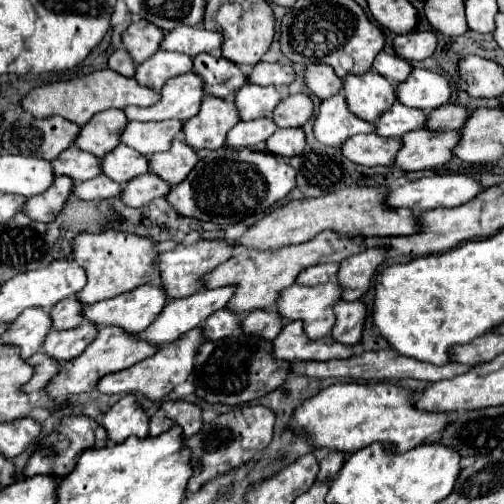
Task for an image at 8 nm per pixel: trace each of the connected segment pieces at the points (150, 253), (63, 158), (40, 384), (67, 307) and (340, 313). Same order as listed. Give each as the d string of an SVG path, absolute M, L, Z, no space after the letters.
M103 231L103 233L81 233L71 243L71 259L81 265L87 273L87 285L77 293L83 305L93 305L103 299L117 297L139 285L159 285L159 273L151 267L157 259L155 243L147 237L123 233L123 231Z
M69 147L65 149L55 161L51 161L55 175L67 175L77 183L89 181L97 175L101 175L101 159L95 157L93 153L81 151L79 147Z
M37 353L37 355L29 357L25 363L29 363L35 369L33 379L29 383L25 383L25 393L43 391L45 385L51 381L51 377L57 375L57 371L59 371L59 363L49 359L45 353Z
M69 297L69 299L63 299L61 303L57 303L49 311L49 317L53 319L53 329L65 331L65 329L79 327L83 323L81 321L81 309L83 309L83 305L77 303L75 297Z
M337 301L333 305L335 313L335 325L331 329L333 341L341 345L357 345L361 339L363 331L363 321L365 321L365 305L361 301Z

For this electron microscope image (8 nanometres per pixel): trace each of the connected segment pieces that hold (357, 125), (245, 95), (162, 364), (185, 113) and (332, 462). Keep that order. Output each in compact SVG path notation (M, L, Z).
M337 93L325 99L315 115L315 137L331 147L341 147L349 137L357 133L373 133L375 123L365 123L357 119L345 103L345 95Z
M247 83L245 87L241 87L235 93L235 103L239 107L241 119L243 121L251 121L251 119L259 119L259 117L269 117L273 113L273 109L287 97L287 89L283 93L283 89L279 87L261 87L261 85L253 85Z
M195 327L191 331L187 331L185 335L181 335L179 339L175 339L173 343L167 343L163 347L159 347L155 351L155 355L135 363L129 369L117 371L113 375L105 375L99 383L97 383L97 391L105 393L105 395L119 395L119 393L141 393L151 401L157 401L161 397L165 397L167 393L173 391L175 385L183 383L191 373L193 373L193 357L197 353L197 345L203 343L201 337L201 327Z
M185 73L169 79L161 91L161 101L151 107L127 107L125 115L135 121L187 121L197 115L205 97L203 79L197 73Z
M329 453L327 457L323 457L321 461L319 461L319 473L317 473L317 481L325 481L325 483L329 483L329 481L333 481L335 479L335 475L337 475L337 471L339 471L339 467L343 465L343 459L345 459L345 455L341 455L341 453Z

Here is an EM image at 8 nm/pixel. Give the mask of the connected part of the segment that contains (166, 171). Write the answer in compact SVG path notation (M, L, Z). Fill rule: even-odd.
M177 137L169 151L151 155L149 165L151 171L157 173L161 179L167 179L171 185L177 185L187 177L187 173L195 167L197 161L199 157L195 149L191 149L181 137Z

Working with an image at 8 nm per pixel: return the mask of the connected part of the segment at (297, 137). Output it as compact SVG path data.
M277 129L267 139L267 151L281 155L281 157L293 157L299 155L305 149L305 133L303 129Z

